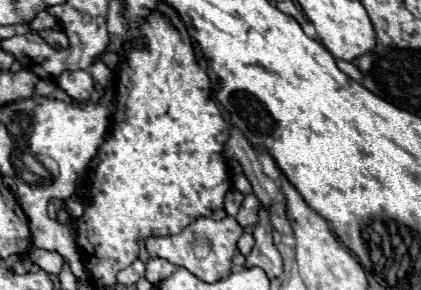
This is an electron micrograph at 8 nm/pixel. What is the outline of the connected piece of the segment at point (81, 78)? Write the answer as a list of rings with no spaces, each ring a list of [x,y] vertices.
[[[68,71],[56,79],[58,87],[66,91],[74,101],[88,101],[94,89],[94,81],[88,71]]]

